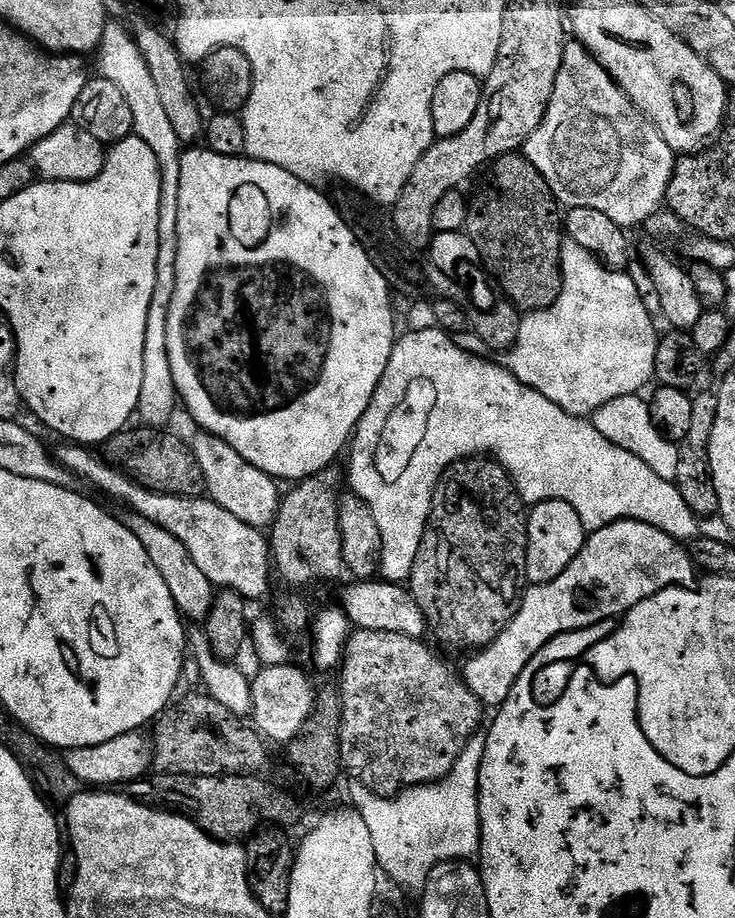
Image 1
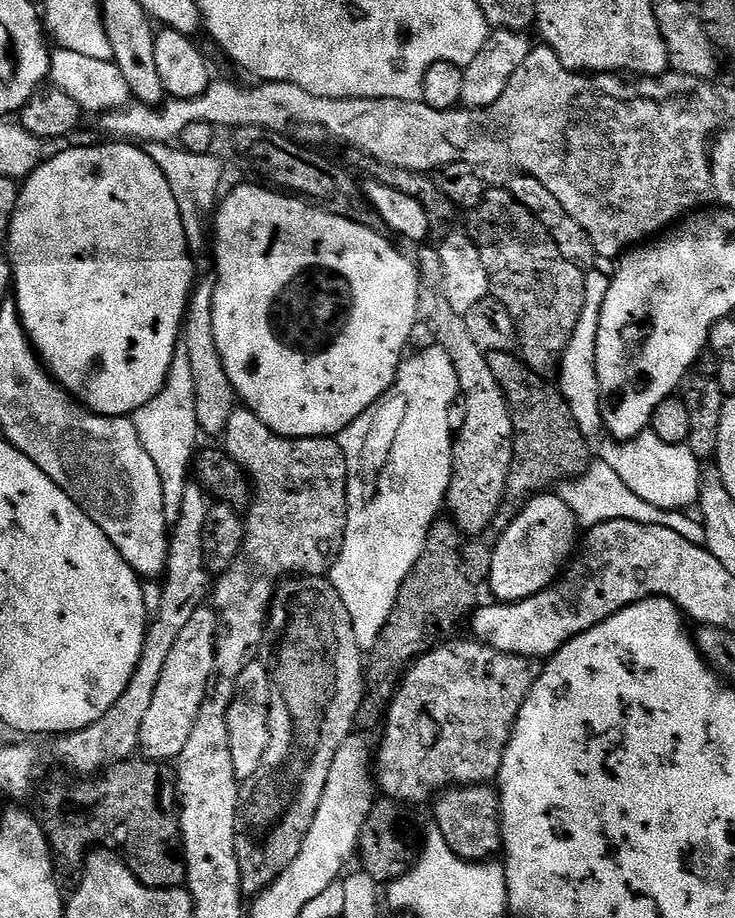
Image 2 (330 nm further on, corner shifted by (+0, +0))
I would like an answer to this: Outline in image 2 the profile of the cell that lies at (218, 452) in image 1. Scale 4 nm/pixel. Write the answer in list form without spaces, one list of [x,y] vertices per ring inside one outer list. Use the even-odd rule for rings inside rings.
[[[211,279],[195,281],[192,295],[188,298],[188,309],[184,311],[182,325],[182,346],[190,358],[190,371],[194,374],[196,395],[196,417],[203,435],[219,437],[226,430],[226,422],[232,409],[237,407],[238,397],[232,388],[230,378],[222,366],[222,358],[214,342],[214,290]]]

